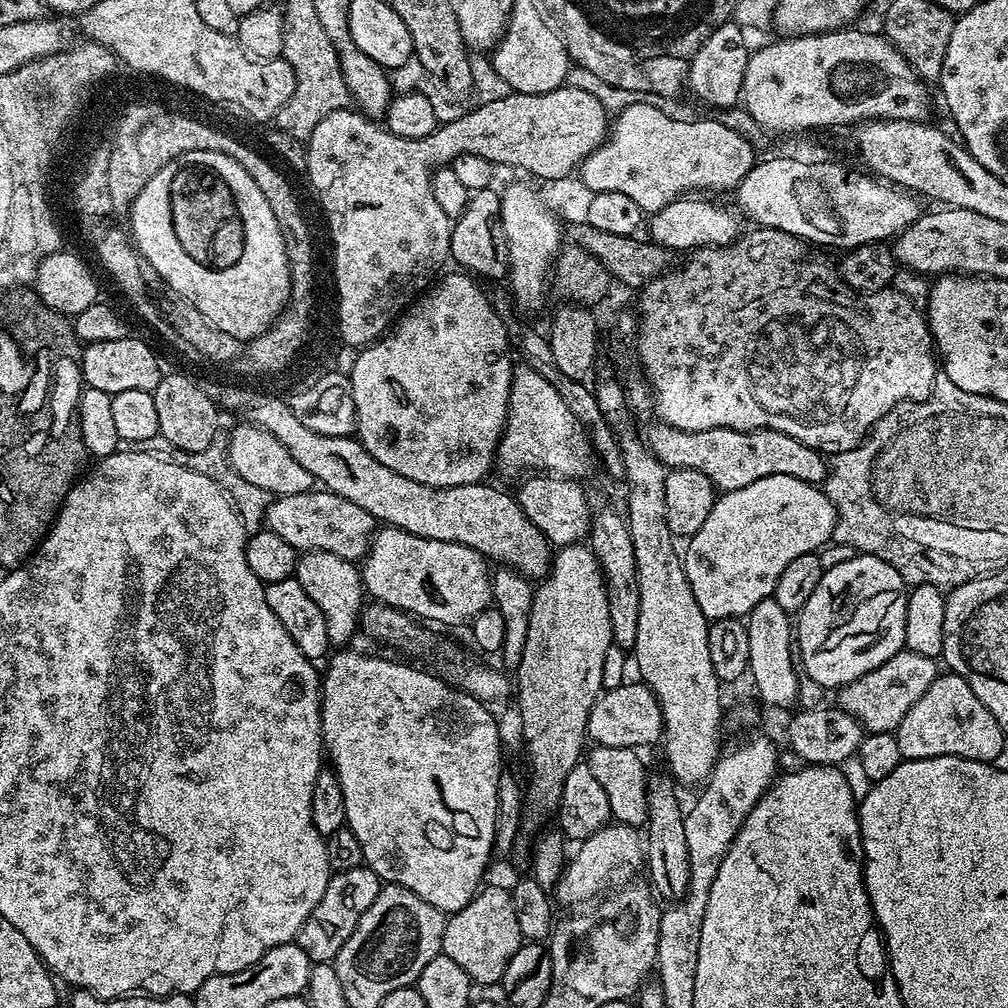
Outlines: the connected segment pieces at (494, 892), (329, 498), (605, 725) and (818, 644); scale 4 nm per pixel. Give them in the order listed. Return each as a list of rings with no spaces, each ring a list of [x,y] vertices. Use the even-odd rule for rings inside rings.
[[[481,887],[462,910],[445,919],[441,953],[462,966],[474,984],[498,984],[506,974],[510,958],[522,947],[518,917],[514,915],[512,893],[505,888]]]
[[[327,490],[275,497],[269,503],[264,524],[267,531],[278,534],[278,538],[290,542],[290,546],[300,552],[324,550],[353,562],[363,561],[378,528],[378,521],[362,510],[362,506],[354,506],[354,502],[346,502],[346,498]]]
[[[625,682],[617,688],[610,688],[600,693],[600,697],[594,702],[588,718],[587,739],[596,746],[610,746],[611,748],[634,748],[644,750],[647,744],[652,744],[664,735],[664,719],[656,701],[656,696],[643,682]]]
[[[852,554],[849,560],[840,560],[833,568],[832,565],[825,567],[814,594],[810,594],[806,606],[802,606],[794,620],[794,644],[803,675],[805,672],[820,688],[839,690],[894,658],[904,648],[908,594],[902,574],[877,556]]]

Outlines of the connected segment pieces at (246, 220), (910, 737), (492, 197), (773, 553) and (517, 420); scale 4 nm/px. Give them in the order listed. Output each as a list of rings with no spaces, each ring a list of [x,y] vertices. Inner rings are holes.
[[[194,150],[175,156],[168,161],[166,166],[162,166],[162,170],[158,170],[158,174],[154,174],[154,178],[150,178],[150,182],[146,182],[146,186],[142,186],[142,190],[131,202],[130,211],[132,211],[130,236],[139,255],[153,268],[160,280],[164,279],[177,292],[175,295],[181,301],[196,307],[218,331],[232,336],[237,342],[243,342],[243,340],[252,342],[255,341],[252,340],[255,336],[262,335],[272,323],[275,325],[279,321],[280,314],[289,303],[292,294],[292,266],[288,262],[284,245],[282,220],[276,217],[279,216],[277,209],[272,208],[270,202],[266,202],[266,194],[258,190],[258,182],[254,182],[254,178],[250,178],[250,174],[246,174],[246,170],[242,170],[242,166],[234,162],[234,158],[221,152],[206,150]]]
[[[937,675],[930,690],[926,690],[910,710],[906,710],[906,718],[902,718],[894,733],[901,757],[921,760],[935,756],[961,756],[967,760],[996,761],[1006,746],[1006,733],[1000,729],[994,714],[978,702],[978,694],[970,690],[961,676],[947,675]]]
[[[495,187],[483,188],[471,193],[466,202],[466,210],[462,210],[460,216],[455,217],[452,225],[452,237],[450,238],[450,256],[453,261],[457,260],[465,273],[473,277],[485,276],[488,280],[503,281],[508,274],[508,243],[506,234],[502,228],[500,217],[500,192]]]
[[[790,474],[758,478],[758,482],[742,486],[742,490],[717,495],[706,522],[702,522],[702,527],[687,541],[688,549],[682,552],[686,578],[690,582],[690,590],[694,590],[694,598],[698,598],[698,606],[702,606],[702,614],[710,622],[747,617],[758,602],[769,599],[775,593],[782,570],[786,570],[794,558],[802,558],[802,554],[819,553],[820,547],[832,540],[834,529],[836,508],[823,487],[790,478]]]
[[[517,363],[512,369],[508,417],[496,447],[495,471],[504,476],[551,474],[581,478],[591,470],[592,462],[594,453],[584,425],[575,420],[562,395],[530,366]]]

